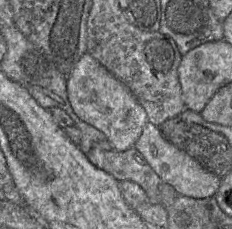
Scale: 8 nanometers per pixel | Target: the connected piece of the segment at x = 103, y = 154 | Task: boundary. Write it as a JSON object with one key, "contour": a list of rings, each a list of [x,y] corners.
{"contour":[[[94,147],[87,150],[86,157],[116,180],[137,183],[146,192],[149,202],[159,203],[159,186],[162,181],[144,156],[134,147],[125,151]]]}

